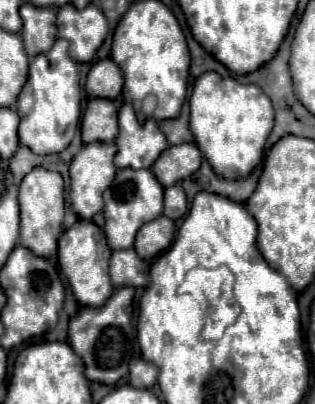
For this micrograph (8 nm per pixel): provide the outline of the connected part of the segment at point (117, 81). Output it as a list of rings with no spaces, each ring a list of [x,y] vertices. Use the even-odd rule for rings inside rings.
[[[112,59],[96,61],[86,79],[86,93],[90,97],[104,97],[114,99],[122,91],[122,71],[114,65]]]

